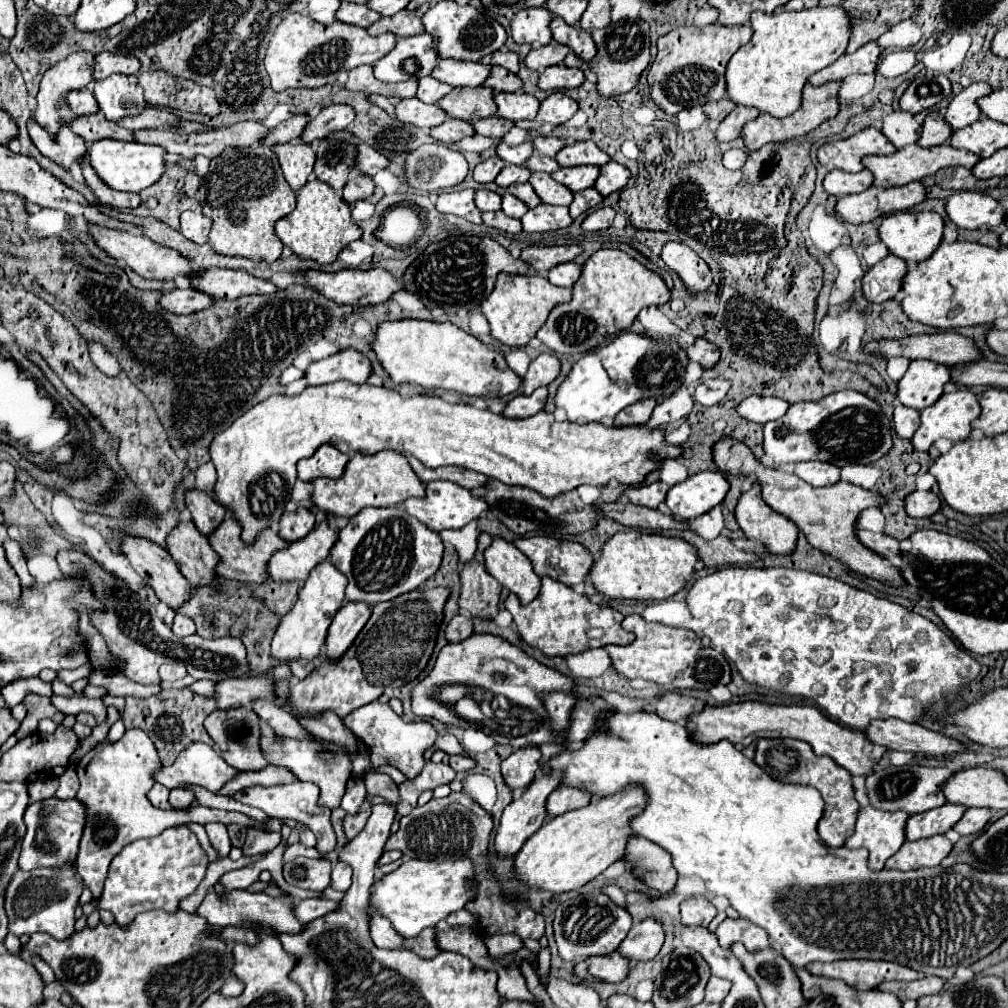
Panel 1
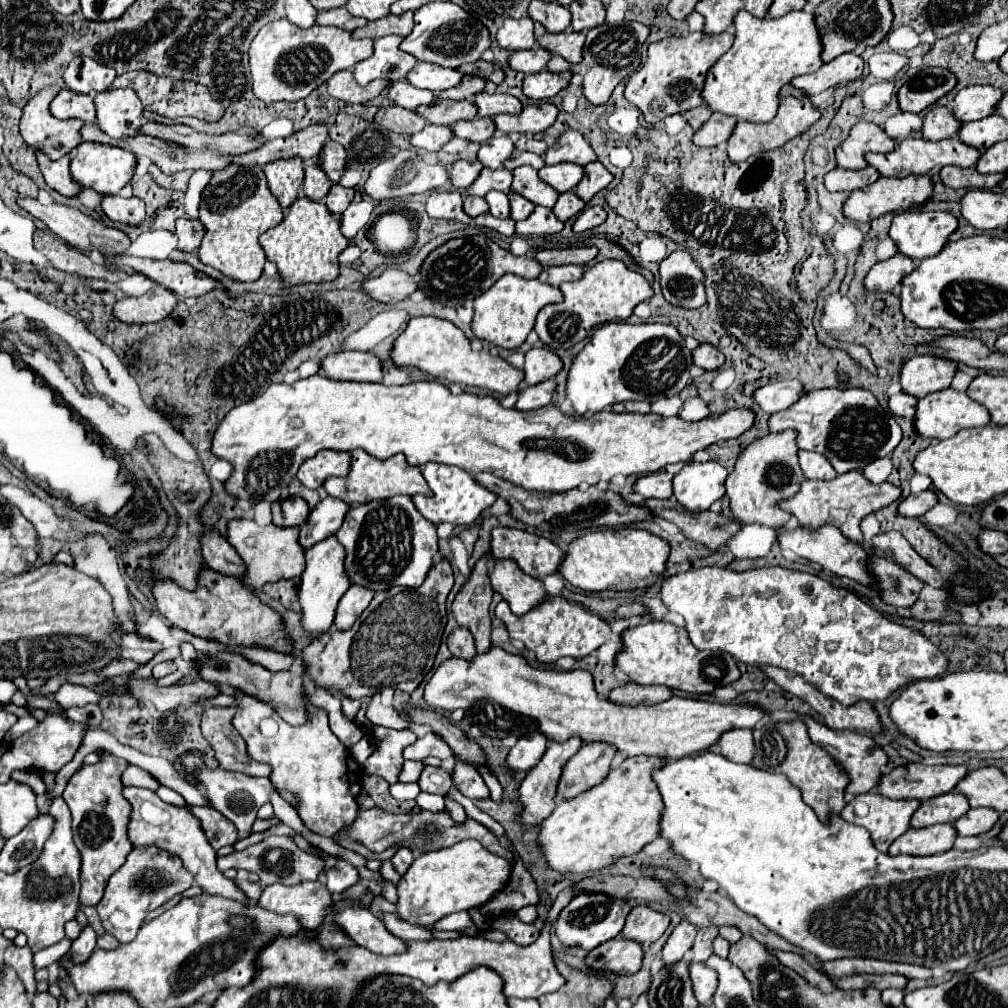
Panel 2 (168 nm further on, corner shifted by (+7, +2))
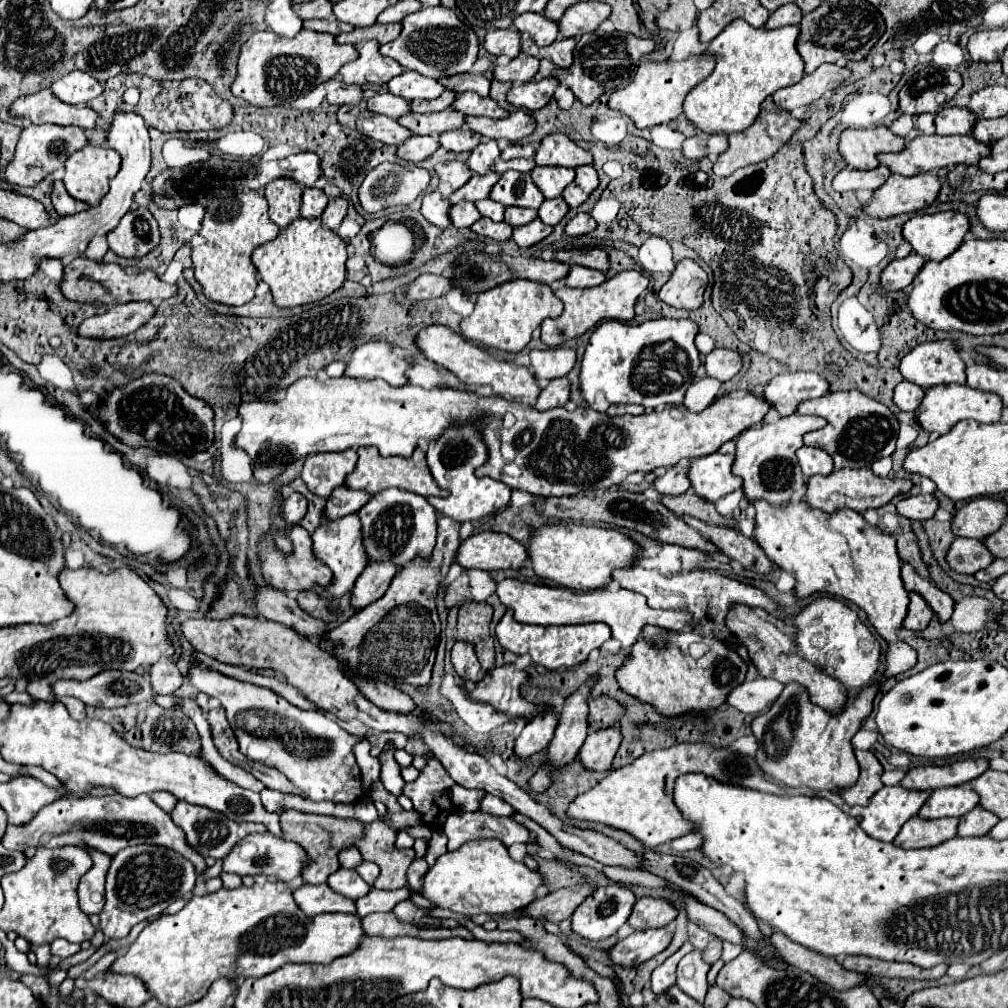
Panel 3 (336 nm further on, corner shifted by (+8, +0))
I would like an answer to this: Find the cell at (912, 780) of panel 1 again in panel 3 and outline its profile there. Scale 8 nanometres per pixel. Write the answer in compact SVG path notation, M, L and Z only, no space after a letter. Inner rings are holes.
M966 759L966 761L956 761L952 765L944 767L914 767L906 773L906 777L900 781L900 787L912 789L912 791L934 791L940 787L954 787L954 785L964 785L978 775L982 775L988 769L988 761L984 759Z

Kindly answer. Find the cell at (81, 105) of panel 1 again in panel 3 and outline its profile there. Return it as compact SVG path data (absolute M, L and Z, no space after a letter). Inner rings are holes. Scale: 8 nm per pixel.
M42 89L34 95L20 97L12 107L12 115L30 117L32 123L56 123L56 125L76 125L80 129L94 129L98 113L84 105L68 105L60 103L50 89Z

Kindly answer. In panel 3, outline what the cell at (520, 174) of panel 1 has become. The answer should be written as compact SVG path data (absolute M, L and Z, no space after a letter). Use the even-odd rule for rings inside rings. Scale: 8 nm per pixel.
M490 171L486 175L474 173L472 179L464 187L460 187L460 189L456 189L452 193L450 201L452 203L460 203L460 201L472 201L472 203L476 203L476 201L480 201L480 199L490 195L490 191L498 183L498 179L500 179L500 175L494 173L494 171Z

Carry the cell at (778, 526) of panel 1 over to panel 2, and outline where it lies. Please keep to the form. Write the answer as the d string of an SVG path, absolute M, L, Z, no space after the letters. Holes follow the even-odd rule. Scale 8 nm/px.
M789 429L781 433L769 433L765 437L755 439L739 453L733 473L727 475L725 487L731 499L731 509L741 523L761 523L775 529L789 521L791 513L781 509L779 503L793 497L801 481L805 479L797 461L799 449L795 443L795 435L797 431L789 431Z

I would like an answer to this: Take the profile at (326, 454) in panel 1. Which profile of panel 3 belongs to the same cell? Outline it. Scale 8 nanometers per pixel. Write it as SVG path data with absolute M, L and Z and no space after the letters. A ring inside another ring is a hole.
M354 449L342 453L316 453L304 461L300 477L314 495L328 497L336 487L344 485L346 477L356 467L356 459Z

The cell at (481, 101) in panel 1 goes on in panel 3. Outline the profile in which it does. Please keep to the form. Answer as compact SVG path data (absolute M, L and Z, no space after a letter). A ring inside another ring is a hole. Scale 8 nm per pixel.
M444 109L438 113L408 113L398 119L404 127L414 131L416 135L432 135L438 137L444 131L460 129L466 123L466 117L462 111L456 109Z

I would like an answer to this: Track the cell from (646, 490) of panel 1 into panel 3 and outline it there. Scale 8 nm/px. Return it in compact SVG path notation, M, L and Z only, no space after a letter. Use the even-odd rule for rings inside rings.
M680 461L676 467L670 467L662 477L656 477L654 489L660 495L680 495L688 491L688 461Z

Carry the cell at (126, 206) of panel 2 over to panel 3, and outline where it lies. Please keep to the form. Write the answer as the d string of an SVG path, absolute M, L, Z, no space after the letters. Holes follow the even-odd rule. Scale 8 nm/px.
M146 207L128 211L116 229L108 233L108 245L122 257L142 257L160 241L158 223Z

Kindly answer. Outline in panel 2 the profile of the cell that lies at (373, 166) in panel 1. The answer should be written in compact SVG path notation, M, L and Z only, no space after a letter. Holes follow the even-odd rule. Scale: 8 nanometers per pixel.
M327 141L317 161L319 161L319 167L325 171L325 175L329 177L329 181L337 183L345 171L345 149L335 141Z

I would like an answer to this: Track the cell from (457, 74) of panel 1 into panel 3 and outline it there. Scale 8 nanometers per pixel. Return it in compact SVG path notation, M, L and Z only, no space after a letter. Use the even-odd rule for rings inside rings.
M404 71L402 75L388 81L388 91L404 99L436 99L444 93L442 83L432 77L426 77L418 71Z

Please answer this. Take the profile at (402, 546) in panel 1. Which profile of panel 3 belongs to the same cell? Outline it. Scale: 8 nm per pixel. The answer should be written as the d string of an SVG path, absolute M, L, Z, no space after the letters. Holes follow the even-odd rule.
M388 489L372 495L372 499L358 511L362 523L362 543L368 561L392 561L400 571L406 563L420 557L428 561L436 545L436 521L434 507L416 493L404 489Z

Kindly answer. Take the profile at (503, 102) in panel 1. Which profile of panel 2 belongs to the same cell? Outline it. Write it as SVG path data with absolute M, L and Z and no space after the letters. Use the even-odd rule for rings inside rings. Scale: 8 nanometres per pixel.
M481 91L473 97L473 103L477 105L479 109L479 115L481 117L495 117L499 113L521 113L523 105L517 97L511 97L511 95L505 95L505 93L487 93L487 91Z

